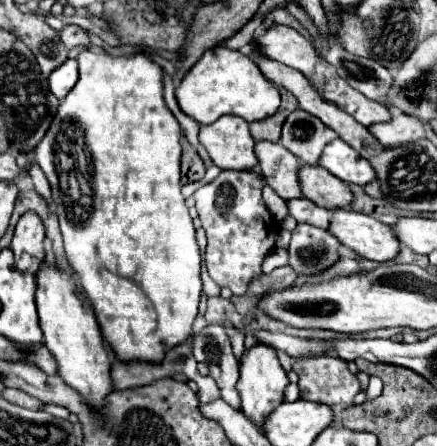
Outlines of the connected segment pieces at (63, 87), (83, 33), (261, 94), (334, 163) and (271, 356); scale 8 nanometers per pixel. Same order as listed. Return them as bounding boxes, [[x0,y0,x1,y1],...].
[[48,59,78,99],[58,25,90,49],[176,47,280,125],[320,139,376,185],[238,345,288,427]]

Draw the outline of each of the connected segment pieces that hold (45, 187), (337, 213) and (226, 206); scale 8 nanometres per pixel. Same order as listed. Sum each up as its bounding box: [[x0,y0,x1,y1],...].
[[30,165,50,203],[328,209,400,263],[194,171,280,295]]

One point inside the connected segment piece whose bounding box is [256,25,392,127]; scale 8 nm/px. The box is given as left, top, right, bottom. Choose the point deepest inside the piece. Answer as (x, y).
(279, 42)

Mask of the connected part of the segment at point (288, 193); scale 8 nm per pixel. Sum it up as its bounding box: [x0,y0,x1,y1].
[254,141,302,199]

